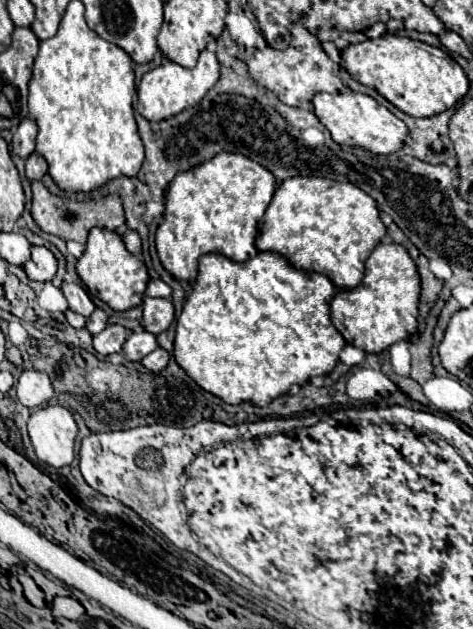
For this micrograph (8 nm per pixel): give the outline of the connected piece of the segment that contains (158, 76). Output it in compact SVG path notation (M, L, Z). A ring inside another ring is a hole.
M205 49L201 55L199 55L199 61L193 69L185 69L169 59L163 61L163 65L147 71L137 87L137 95L139 95L139 101L137 101L137 111L147 119L147 121L161 121L161 119L167 119L171 115L177 115L181 113L183 109L191 107L191 105L197 105L205 93L217 83L219 79L219 61L215 57L213 51Z

